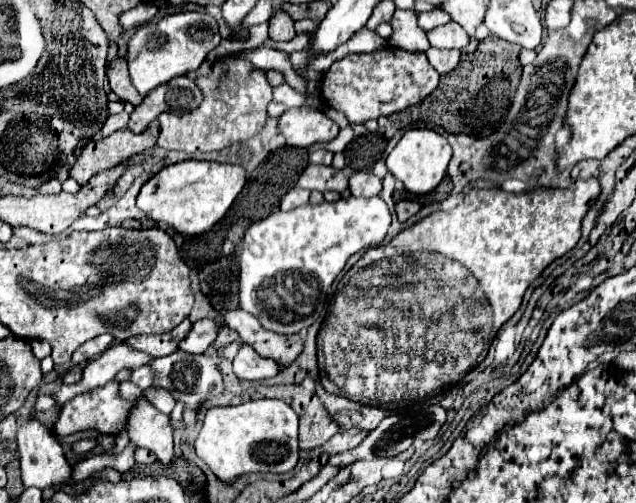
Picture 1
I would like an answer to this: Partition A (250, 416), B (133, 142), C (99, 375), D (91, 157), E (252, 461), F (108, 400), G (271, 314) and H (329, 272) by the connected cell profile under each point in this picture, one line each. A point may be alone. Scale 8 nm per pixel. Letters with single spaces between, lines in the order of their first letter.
A E
B D
C
F
G H

